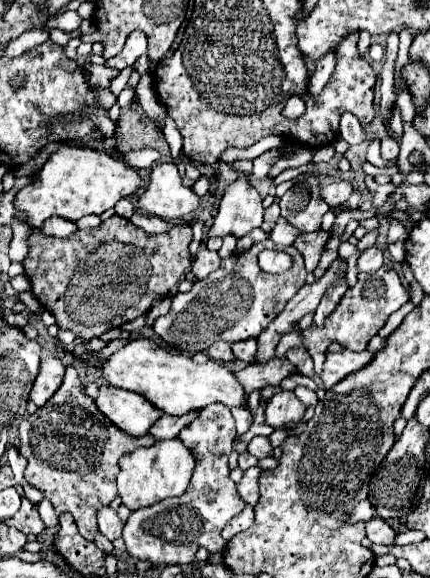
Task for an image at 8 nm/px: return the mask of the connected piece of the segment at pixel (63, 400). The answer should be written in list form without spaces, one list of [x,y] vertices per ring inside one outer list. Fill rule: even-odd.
[[[68,367],[60,389],[48,403],[20,423],[18,451],[28,459],[24,473],[26,481],[42,491],[44,499],[54,505],[58,515],[70,513],[84,539],[94,541],[98,533],[96,513],[118,497],[118,459],[142,445],[154,445],[156,439],[152,435],[132,437],[118,429],[102,411],[98,411],[94,399],[78,389],[78,381],[76,369]]]

